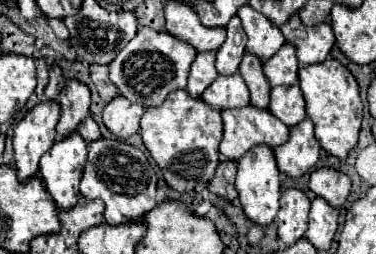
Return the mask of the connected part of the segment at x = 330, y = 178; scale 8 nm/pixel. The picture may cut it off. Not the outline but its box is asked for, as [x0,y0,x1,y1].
[309,167,351,209]

